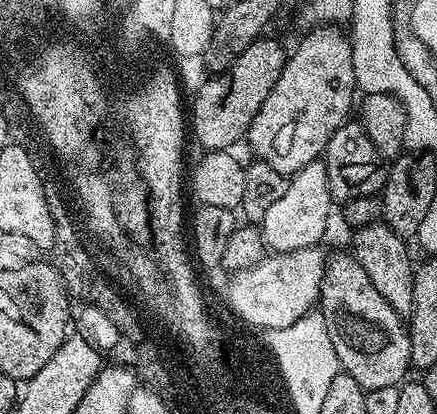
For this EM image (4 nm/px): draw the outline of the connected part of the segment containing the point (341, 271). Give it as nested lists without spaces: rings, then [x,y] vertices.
[[[354,256],[330,258],[323,276],[321,320],[327,325],[327,334],[339,360],[340,370],[353,375],[353,379],[357,379],[363,390],[393,387],[408,376],[407,369],[411,365],[411,334],[408,326],[401,314],[387,302],[385,295],[381,295],[377,287],[373,287],[373,279],[365,275],[365,267],[361,267],[361,263]]]

